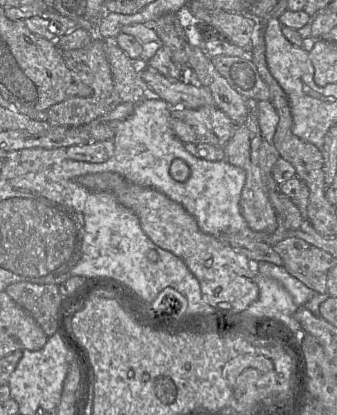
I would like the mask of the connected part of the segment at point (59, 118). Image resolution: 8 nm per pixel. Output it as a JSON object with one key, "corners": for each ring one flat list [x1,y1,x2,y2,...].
{"corners":[[94,36,94,39,83,48,61,51,62,59,68,69,75,73,84,84,89,86,93,93,85,98,71,97,50,107,46,112,46,120,52,127,87,125,111,112,121,103,114,87,110,65,105,56,104,41,112,40,104,40]]}

